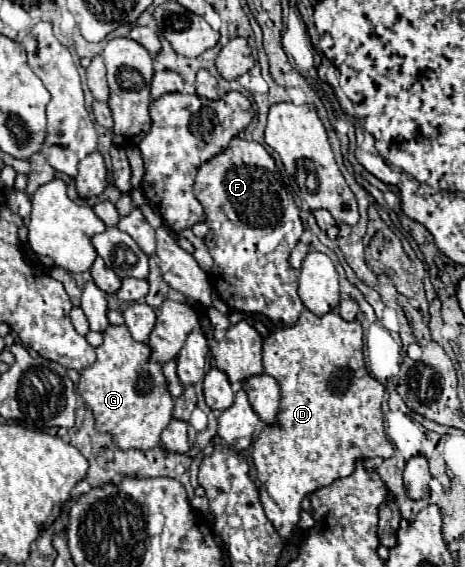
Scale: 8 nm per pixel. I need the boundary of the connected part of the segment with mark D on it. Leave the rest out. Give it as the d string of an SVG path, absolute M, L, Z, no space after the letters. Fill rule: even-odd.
M303 310L299 320L293 324L293 326L277 326L263 342L263 366L265 366L265 374L273 376L279 386L281 386L281 404L279 404L279 412L277 412L277 418L275 418L275 424L271 428L261 428L261 434L257 436L257 440L253 442L253 450L251 450L251 456L253 456L253 464L257 468L257 478L261 482L259 486L259 492L261 492L261 504L265 508L265 514L267 518L273 522L275 530L279 532L279 536L283 538L289 538L295 524L299 522L299 512L301 512L301 500L311 492L311 490L317 490L321 486L329 486L331 482L335 482L337 478L345 478L349 476L353 470L355 470L355 460L357 458L391 458L393 456L393 450L391 450L391 442L387 440L385 436L385 430L383 430L383 412L381 412L381 402L383 402L383 394L385 394L385 388L379 384L377 378L373 378L365 366L365 360L363 360L363 328L361 328L361 322L359 320L353 320L353 322L345 322L341 316L337 314L325 314L325 316L315 316L313 312L309 310Z

